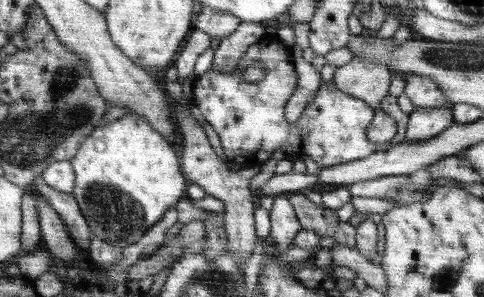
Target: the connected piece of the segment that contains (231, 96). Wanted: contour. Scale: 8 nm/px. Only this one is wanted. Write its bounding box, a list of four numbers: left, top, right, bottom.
[192,35,410,168]

